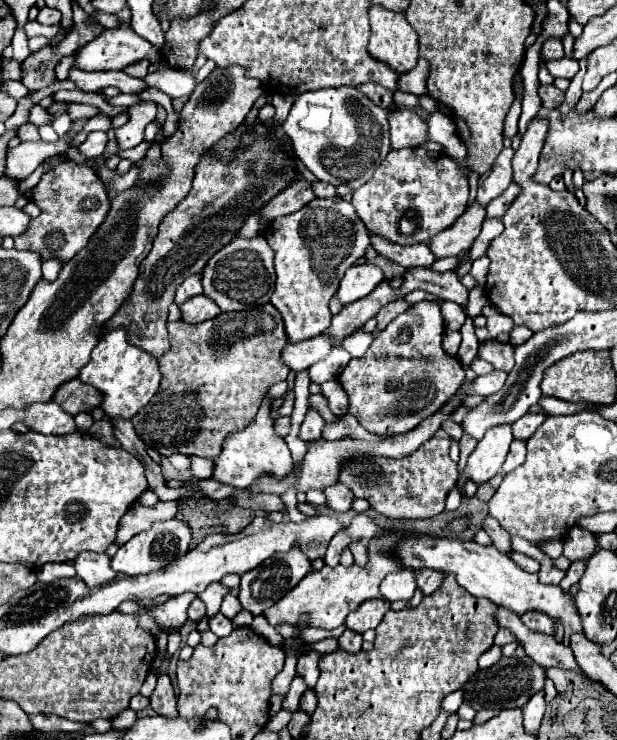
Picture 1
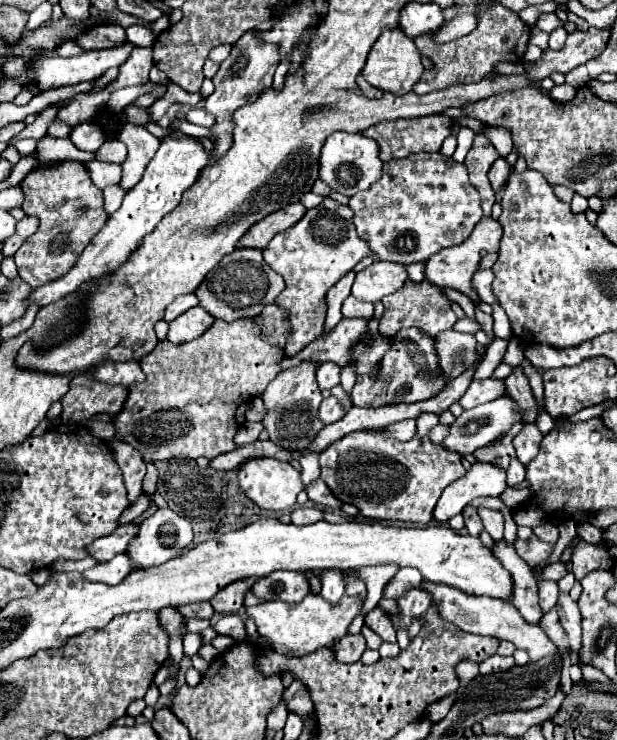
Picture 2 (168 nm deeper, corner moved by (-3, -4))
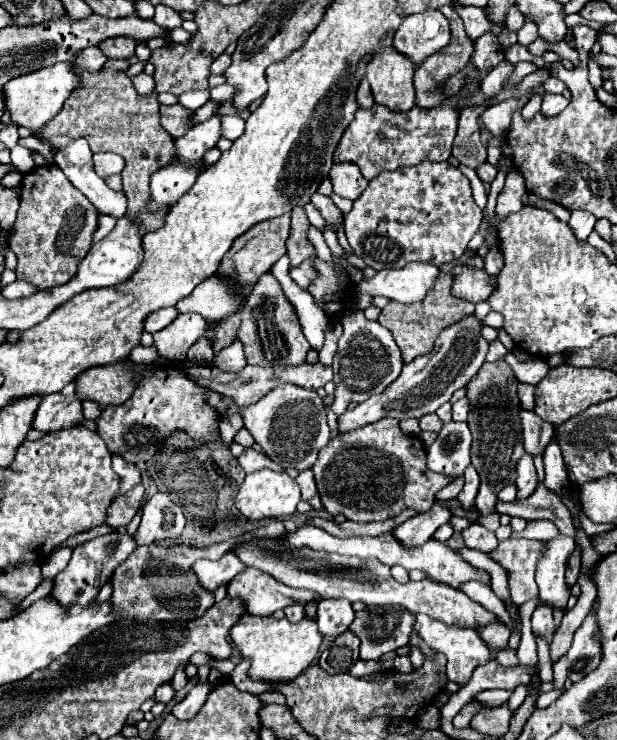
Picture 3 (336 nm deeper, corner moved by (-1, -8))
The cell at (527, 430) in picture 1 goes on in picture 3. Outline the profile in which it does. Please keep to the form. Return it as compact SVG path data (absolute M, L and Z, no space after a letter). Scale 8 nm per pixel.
M523 454L523 458L519 460L517 464L517 500L523 500L527 496L533 494L533 490L537 488L537 472L535 472L535 466L533 466L533 458L531 454Z

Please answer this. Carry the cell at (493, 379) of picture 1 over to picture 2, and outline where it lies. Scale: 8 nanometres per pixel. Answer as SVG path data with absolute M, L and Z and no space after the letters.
M495 378L477 380L477 382L471 382L467 392L461 396L459 404L463 406L463 410L471 410L471 408L485 404L485 402L491 402L497 396L503 396L503 394L505 394L503 380L495 380Z

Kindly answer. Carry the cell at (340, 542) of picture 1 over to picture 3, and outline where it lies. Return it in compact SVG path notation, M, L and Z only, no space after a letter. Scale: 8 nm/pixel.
M321 600L317 606L317 624L323 636L339 636L353 622L355 612L347 600Z

